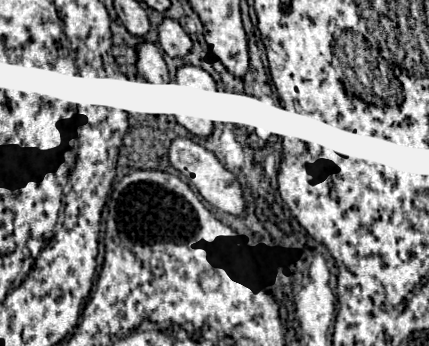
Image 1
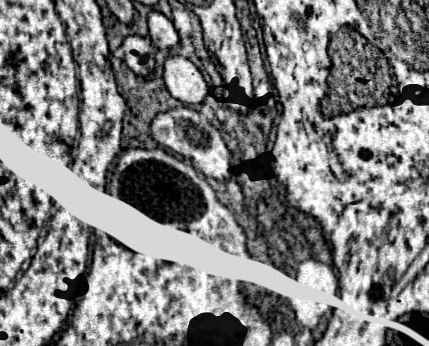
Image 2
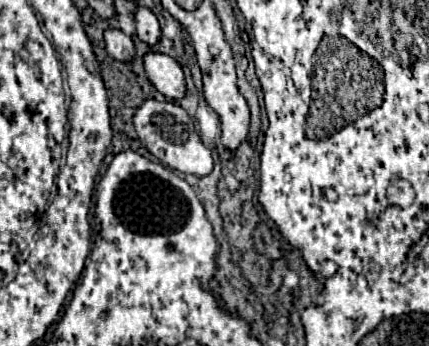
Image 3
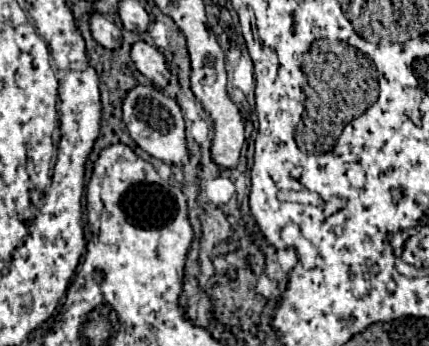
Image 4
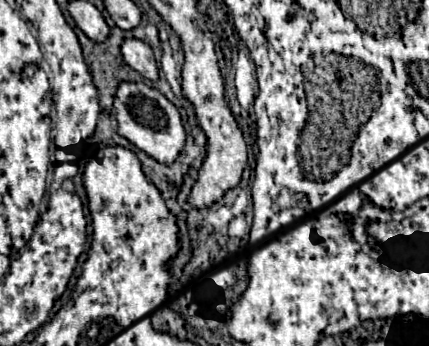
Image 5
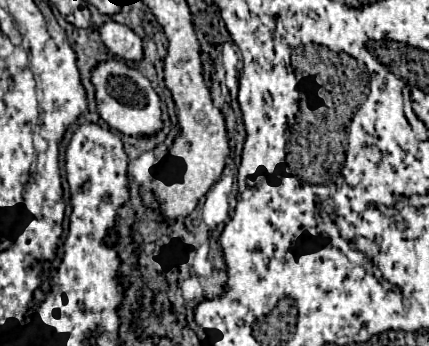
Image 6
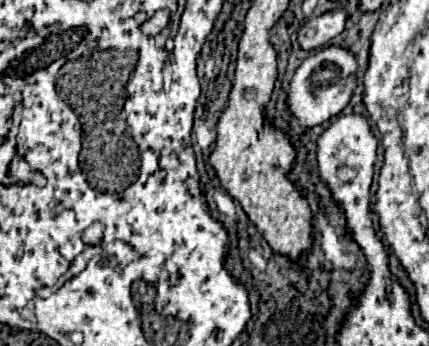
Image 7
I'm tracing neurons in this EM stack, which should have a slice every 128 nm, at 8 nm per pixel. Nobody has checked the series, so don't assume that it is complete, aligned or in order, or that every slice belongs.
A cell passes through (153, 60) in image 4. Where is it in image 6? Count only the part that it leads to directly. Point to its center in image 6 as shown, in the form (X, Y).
(120, 40)

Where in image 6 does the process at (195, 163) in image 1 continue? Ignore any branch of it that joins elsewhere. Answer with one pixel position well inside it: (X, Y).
(126, 101)

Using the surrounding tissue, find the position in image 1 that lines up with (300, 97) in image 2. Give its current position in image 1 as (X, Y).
(296, 98)

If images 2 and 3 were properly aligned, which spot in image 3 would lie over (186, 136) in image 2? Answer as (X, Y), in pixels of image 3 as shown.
(182, 143)

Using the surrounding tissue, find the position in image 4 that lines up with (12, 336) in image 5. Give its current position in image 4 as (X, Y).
(8, 331)

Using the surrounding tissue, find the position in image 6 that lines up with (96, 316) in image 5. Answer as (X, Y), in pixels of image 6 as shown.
(91, 310)

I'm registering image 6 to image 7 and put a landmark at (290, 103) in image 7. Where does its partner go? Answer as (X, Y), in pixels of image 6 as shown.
(138, 103)

